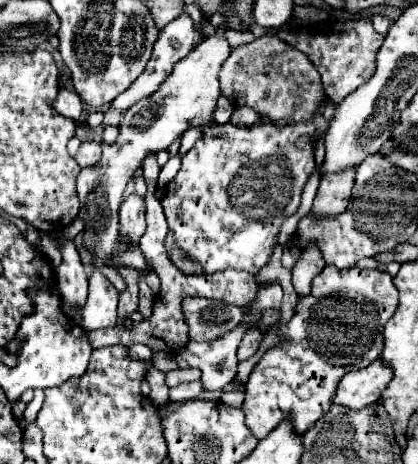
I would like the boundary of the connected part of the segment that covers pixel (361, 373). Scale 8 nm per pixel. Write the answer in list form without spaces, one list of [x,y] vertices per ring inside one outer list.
[[[377,359],[365,369],[351,371],[337,385],[333,405],[343,405],[359,411],[369,403],[377,403],[383,389],[389,383],[389,377],[391,377],[391,369],[385,367],[381,359]]]

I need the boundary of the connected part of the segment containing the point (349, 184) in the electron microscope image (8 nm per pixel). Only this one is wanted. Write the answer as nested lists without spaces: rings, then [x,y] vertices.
[[[355,169],[337,171],[337,175],[325,175],[325,179],[321,179],[311,211],[315,215],[341,215],[351,199],[353,183],[355,183]]]

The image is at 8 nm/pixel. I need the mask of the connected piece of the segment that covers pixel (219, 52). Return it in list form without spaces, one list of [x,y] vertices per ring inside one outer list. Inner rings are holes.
[[[217,29],[211,37],[201,39],[191,53],[181,59],[169,79],[161,85],[157,93],[153,93],[147,99],[141,99],[137,105],[133,105],[123,121],[119,123],[119,137],[113,145],[101,143],[103,155],[97,163],[97,167],[85,167],[81,169],[77,177],[77,195],[81,199],[81,209],[79,209],[79,219],[85,221],[83,239],[89,249],[89,253],[107,265],[111,263],[109,257],[117,257],[121,263],[133,265],[141,271],[141,281],[139,281],[139,311],[147,317],[151,313],[153,305],[153,291],[145,283],[147,275],[147,263],[143,259],[143,253],[139,247],[127,249],[123,257],[119,257],[119,205],[121,205],[121,195],[129,179],[135,175],[135,171],[143,165],[143,159],[147,155],[157,155],[159,151],[167,149],[177,137],[181,137],[189,127],[199,127],[199,125],[211,125],[211,117],[215,111],[215,103],[221,95],[219,91],[219,69],[229,57],[231,47],[227,39],[223,37],[223,29]],[[103,225],[103,227],[95,227]]]

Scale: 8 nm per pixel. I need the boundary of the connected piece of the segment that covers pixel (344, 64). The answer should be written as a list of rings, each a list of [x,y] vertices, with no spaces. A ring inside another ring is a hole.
[[[369,17],[361,19],[349,19],[349,21],[331,21],[331,23],[317,23],[317,25],[305,25],[297,29],[279,29],[279,39],[289,43],[291,47],[297,47],[301,53],[309,55],[309,61],[315,63],[321,83],[325,87],[325,93],[333,103],[341,103],[349,93],[353,93],[363,81],[371,79],[375,71],[375,59],[377,51],[383,43],[383,35],[379,35],[373,29],[373,23]]]

